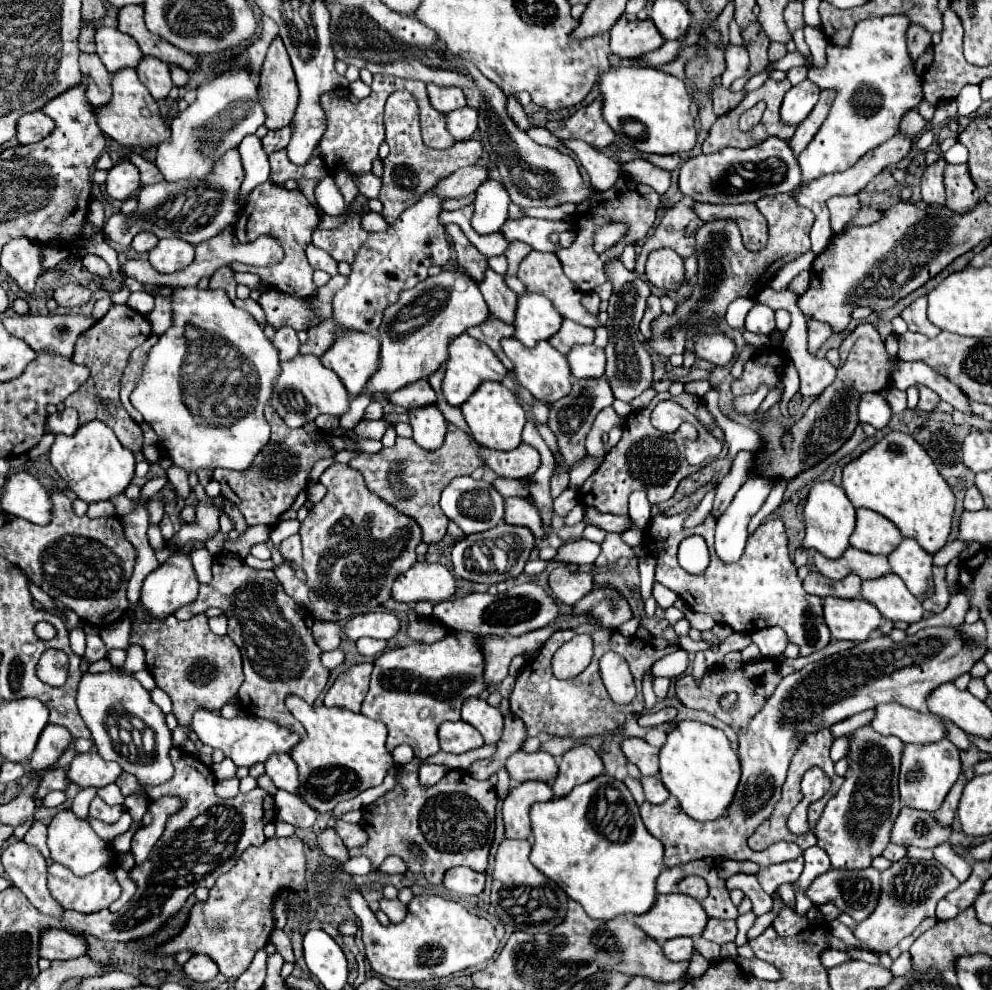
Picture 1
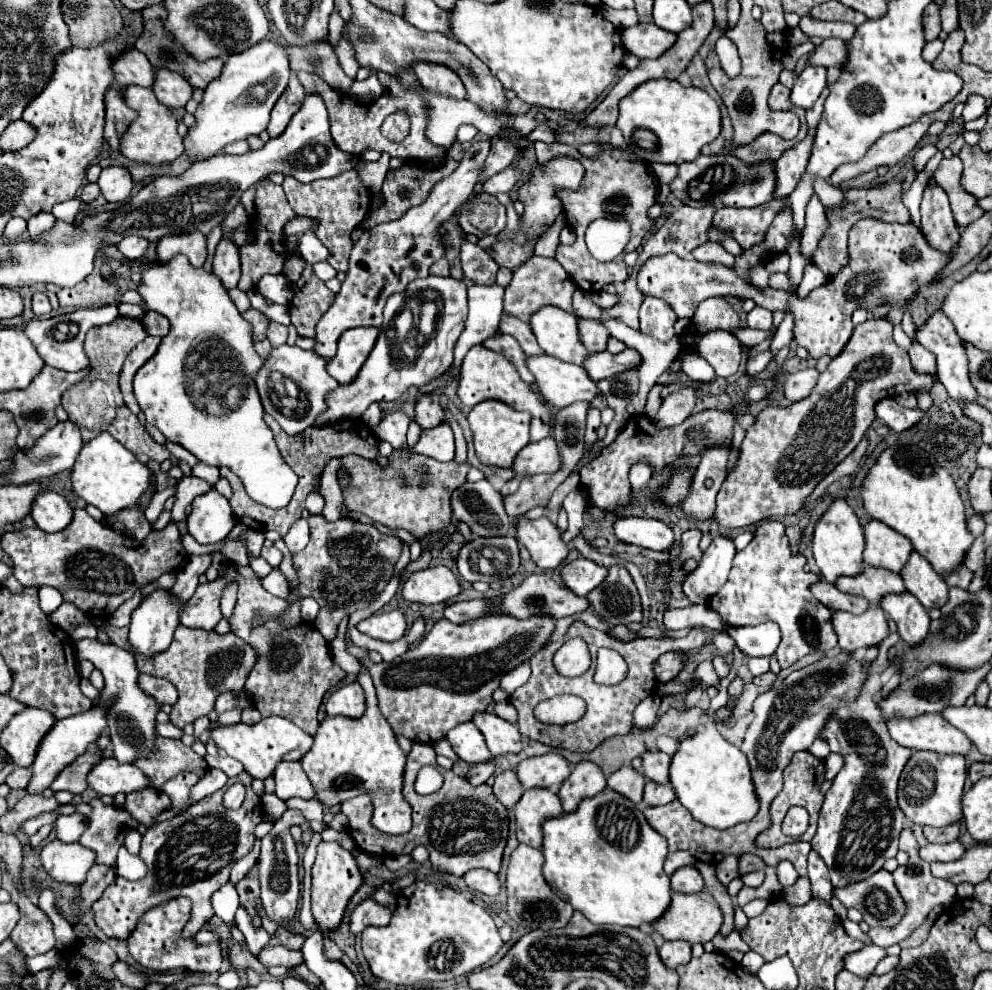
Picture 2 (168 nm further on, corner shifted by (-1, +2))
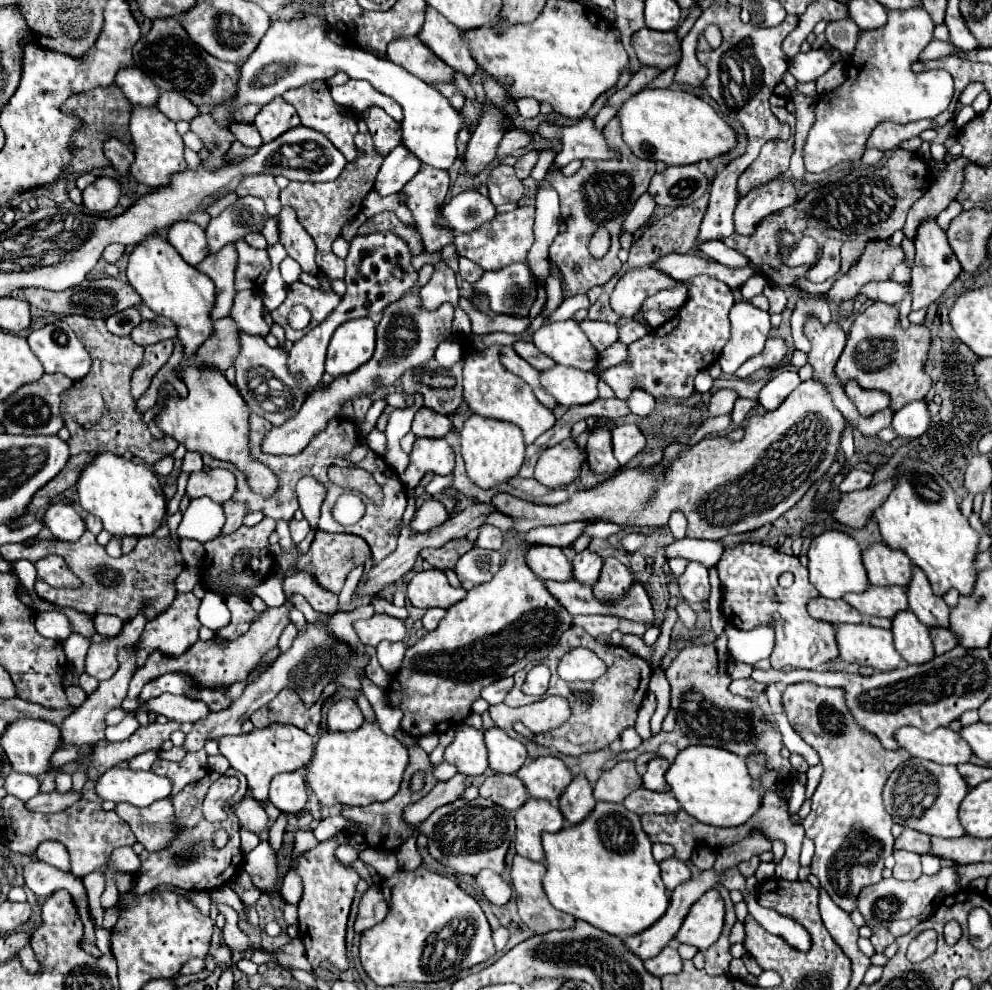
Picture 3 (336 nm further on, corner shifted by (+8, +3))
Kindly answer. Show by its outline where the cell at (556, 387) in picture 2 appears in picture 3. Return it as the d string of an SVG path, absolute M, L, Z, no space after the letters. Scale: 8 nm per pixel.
M559 364L547 372L541 372L543 388L565 408L595 402L599 398L597 382L599 376L595 372L583 372Z

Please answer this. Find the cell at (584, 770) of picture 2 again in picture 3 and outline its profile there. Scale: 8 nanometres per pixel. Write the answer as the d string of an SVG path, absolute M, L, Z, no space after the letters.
M575 776L573 782L567 786L565 794L559 798L559 810L571 824L583 822L591 814L595 804L597 800L593 796L593 788L591 784L587 784L585 776Z

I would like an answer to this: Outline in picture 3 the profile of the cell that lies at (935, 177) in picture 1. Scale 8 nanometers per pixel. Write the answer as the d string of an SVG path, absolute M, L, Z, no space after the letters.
M927 220L925 224L919 226L915 238L915 250L917 252L911 278L911 294L913 294L913 310L919 310L933 304L947 290L947 286L951 286L957 280L957 276L961 274L961 264L947 244L947 234L937 226L935 220Z

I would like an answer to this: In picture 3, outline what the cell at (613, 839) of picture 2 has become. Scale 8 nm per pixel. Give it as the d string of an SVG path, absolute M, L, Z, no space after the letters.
M599 802L589 818L581 824L563 828L555 834L543 834L547 874L543 878L543 888L549 902L577 920L585 920L595 928L611 936L633 936L649 926L653 926L669 908L669 896L659 876L659 866L651 854L651 840L641 830L641 820L637 814L623 808L623 804Z

